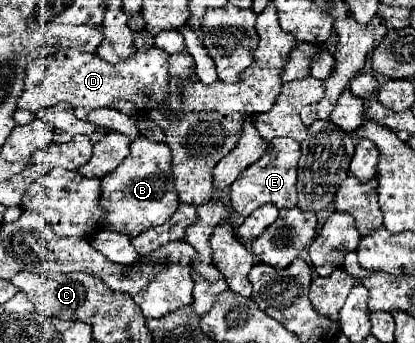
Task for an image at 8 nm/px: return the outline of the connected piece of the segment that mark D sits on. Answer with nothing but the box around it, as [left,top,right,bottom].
[18,47,176,123]

